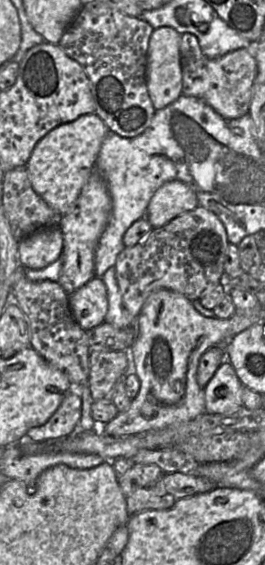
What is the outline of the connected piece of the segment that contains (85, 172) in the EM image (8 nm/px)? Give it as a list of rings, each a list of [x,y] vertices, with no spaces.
[[[86,114],[47,133],[34,147],[26,164],[33,190],[56,212],[68,213],[96,167],[109,129],[96,114]]]

